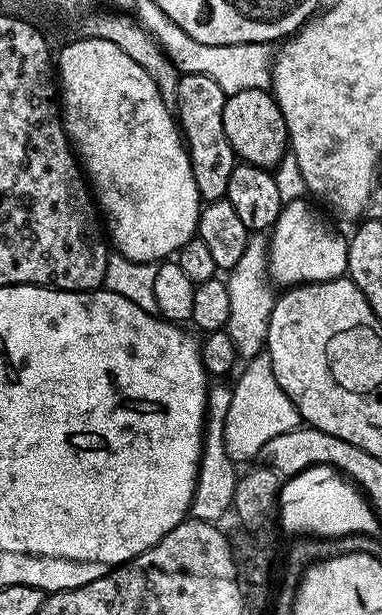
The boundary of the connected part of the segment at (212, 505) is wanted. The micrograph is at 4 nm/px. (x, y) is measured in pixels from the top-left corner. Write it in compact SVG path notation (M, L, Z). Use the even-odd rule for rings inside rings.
M213 383L207 389L206 405L207 420L204 425L201 465L198 467L197 485L194 487L191 515L198 520L215 523L221 521L221 517L231 509L235 494L235 482L238 477L236 462L227 452L223 444L224 419L231 405L232 390L225 383Z

